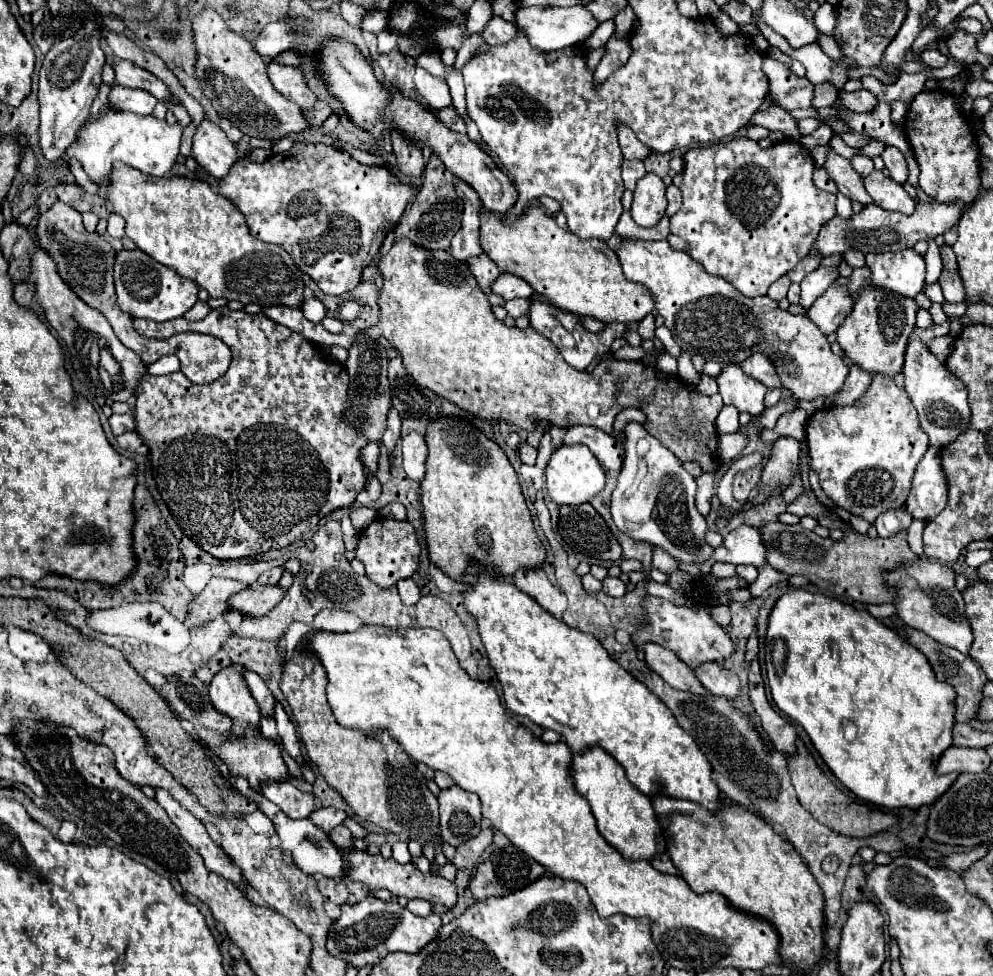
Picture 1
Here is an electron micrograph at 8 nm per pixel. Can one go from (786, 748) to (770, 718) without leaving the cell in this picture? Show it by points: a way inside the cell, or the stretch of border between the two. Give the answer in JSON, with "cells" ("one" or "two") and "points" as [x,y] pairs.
{"cells":"one","points":[[775,733]]}

